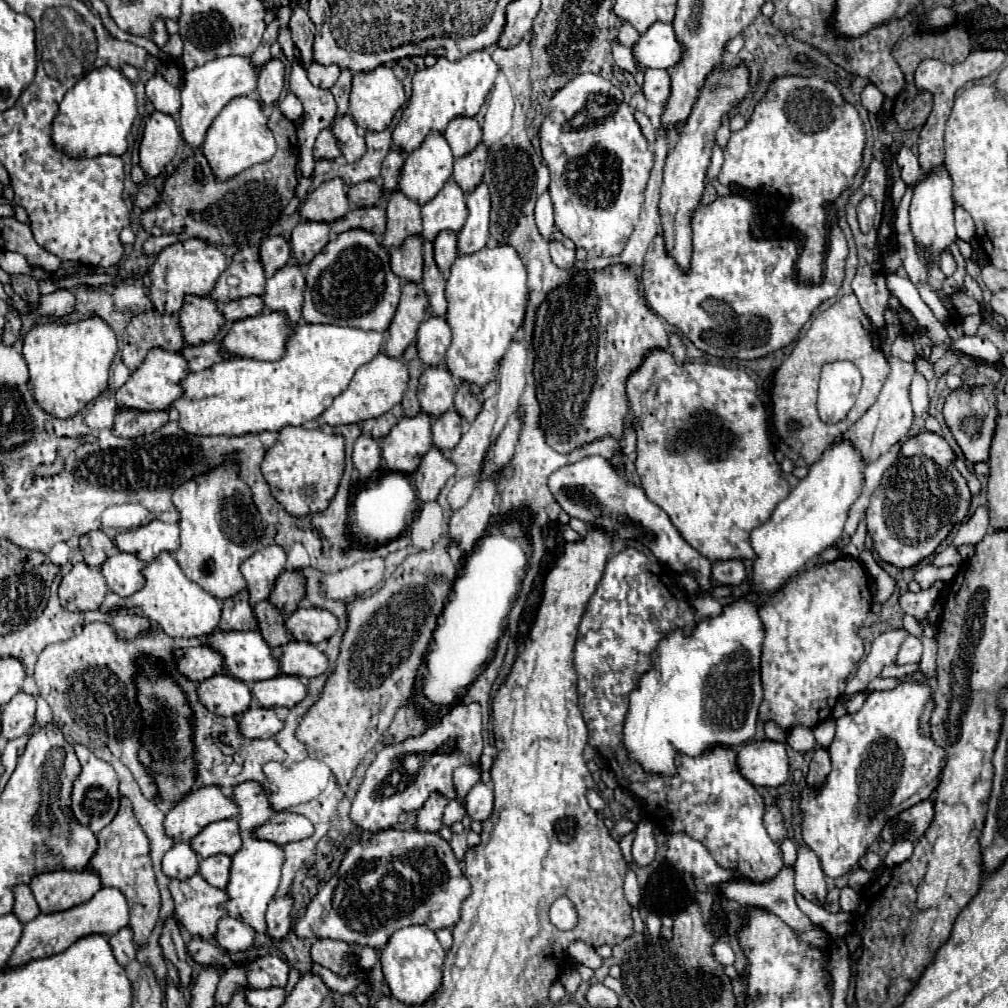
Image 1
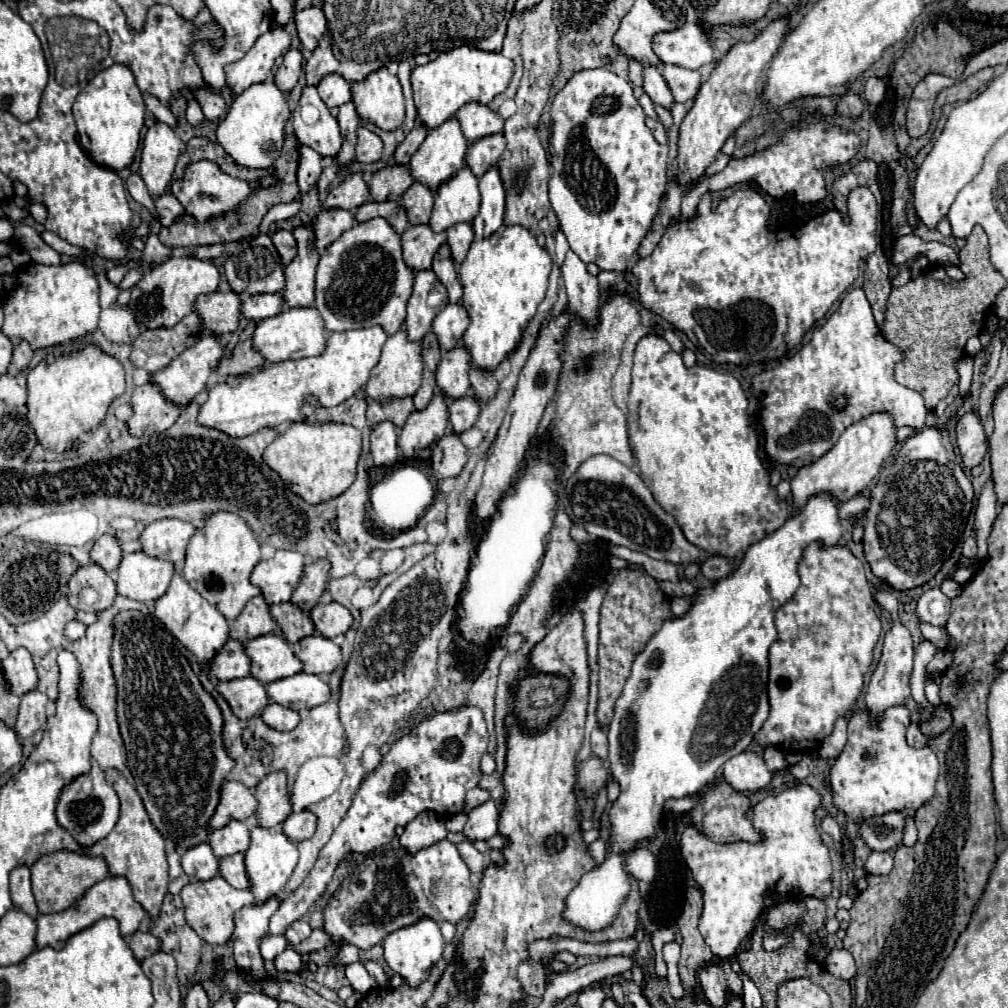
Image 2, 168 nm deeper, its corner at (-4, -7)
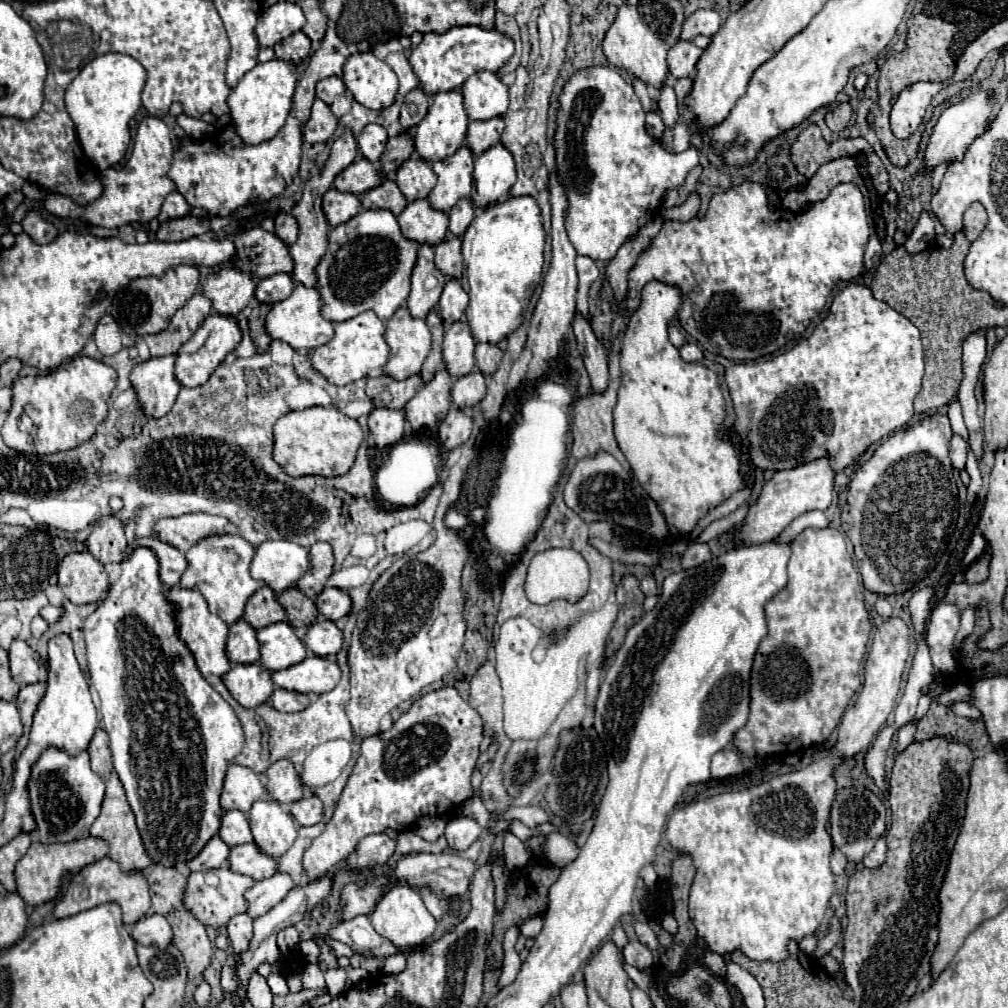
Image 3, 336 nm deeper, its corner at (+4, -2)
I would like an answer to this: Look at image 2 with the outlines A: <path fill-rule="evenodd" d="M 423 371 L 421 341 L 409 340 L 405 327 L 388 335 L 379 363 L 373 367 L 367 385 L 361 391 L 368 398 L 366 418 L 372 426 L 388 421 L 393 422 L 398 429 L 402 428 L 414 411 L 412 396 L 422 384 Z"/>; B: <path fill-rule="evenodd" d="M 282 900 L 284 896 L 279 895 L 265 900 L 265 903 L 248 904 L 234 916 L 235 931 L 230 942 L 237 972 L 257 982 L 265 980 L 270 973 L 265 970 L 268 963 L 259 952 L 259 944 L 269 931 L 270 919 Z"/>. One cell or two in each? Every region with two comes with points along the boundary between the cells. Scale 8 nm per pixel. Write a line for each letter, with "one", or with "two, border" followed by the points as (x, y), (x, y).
A: two, border (411, 396), (405, 395), (403, 397), (389, 398), (385, 401), (368, 399)
B: one

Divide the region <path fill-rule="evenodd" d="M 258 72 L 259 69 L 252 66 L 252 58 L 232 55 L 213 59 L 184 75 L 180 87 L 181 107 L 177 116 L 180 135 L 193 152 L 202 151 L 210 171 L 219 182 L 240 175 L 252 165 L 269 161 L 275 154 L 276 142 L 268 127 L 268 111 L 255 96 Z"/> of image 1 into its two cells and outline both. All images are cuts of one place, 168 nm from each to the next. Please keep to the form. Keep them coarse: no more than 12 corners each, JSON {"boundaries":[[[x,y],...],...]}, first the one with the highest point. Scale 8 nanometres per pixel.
{"boundaries":[[[252,58],[213,59],[186,72],[180,135],[200,150],[235,97],[255,95]],[[255,95],[215,117],[200,150],[219,182],[269,161],[276,142]]]}

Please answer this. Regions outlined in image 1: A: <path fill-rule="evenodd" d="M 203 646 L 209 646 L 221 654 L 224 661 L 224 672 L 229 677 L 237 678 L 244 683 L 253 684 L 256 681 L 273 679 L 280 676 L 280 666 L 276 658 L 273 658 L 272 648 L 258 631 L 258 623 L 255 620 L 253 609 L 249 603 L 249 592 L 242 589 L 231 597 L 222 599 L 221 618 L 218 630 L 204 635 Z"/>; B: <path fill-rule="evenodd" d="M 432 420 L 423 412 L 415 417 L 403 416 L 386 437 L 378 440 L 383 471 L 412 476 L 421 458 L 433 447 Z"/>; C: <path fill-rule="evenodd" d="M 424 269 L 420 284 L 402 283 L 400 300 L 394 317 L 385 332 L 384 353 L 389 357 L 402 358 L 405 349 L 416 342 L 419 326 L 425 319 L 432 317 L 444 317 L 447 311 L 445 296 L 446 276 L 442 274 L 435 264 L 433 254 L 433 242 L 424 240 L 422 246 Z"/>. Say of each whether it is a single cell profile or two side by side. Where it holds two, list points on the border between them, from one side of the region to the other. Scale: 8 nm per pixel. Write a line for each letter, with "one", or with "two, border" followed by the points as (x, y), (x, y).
A: two, border (218, 630), (238, 630), (257, 630)
B: one
C: two, border (420, 284), (427, 300), (425, 309), (430, 315)

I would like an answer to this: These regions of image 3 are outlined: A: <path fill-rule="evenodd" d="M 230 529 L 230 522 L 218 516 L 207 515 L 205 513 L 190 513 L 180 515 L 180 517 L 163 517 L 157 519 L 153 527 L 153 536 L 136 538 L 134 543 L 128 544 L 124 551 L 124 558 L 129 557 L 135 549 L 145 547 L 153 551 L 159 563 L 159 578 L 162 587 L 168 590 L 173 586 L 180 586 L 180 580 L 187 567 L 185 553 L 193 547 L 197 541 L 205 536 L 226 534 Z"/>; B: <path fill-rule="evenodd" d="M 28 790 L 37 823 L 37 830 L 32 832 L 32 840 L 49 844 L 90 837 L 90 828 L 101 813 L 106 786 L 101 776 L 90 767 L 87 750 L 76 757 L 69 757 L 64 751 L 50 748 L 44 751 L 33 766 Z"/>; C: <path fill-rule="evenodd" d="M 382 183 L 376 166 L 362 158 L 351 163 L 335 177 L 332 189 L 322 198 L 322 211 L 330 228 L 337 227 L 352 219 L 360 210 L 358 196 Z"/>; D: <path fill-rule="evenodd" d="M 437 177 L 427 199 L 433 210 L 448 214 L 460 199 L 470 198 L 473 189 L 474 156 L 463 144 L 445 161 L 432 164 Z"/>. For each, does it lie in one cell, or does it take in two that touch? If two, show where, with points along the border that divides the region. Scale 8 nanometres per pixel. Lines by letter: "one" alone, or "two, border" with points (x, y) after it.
A: two, border (153, 536), (171, 544), (184, 554)
B: one
C: two, border (332, 188), (334, 187), (343, 192), (350, 192), (357, 196)
D: one

